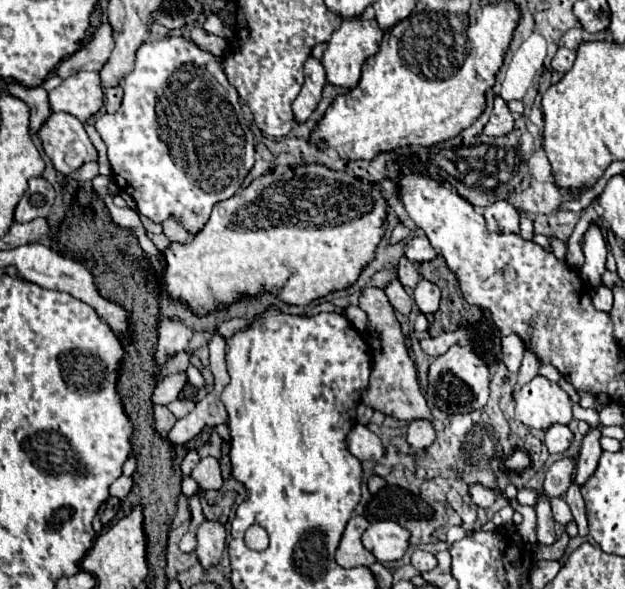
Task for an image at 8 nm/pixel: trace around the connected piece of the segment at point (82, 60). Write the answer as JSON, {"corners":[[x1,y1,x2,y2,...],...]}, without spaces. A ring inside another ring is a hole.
{"corners":[[106,21,98,27,98,31,94,33,90,43,82,45,74,55,70,55,68,59,64,59,58,65,56,75,66,79,76,71,100,71,104,67,104,63,108,61,108,55,112,53,112,47,114,47,112,25]]}

